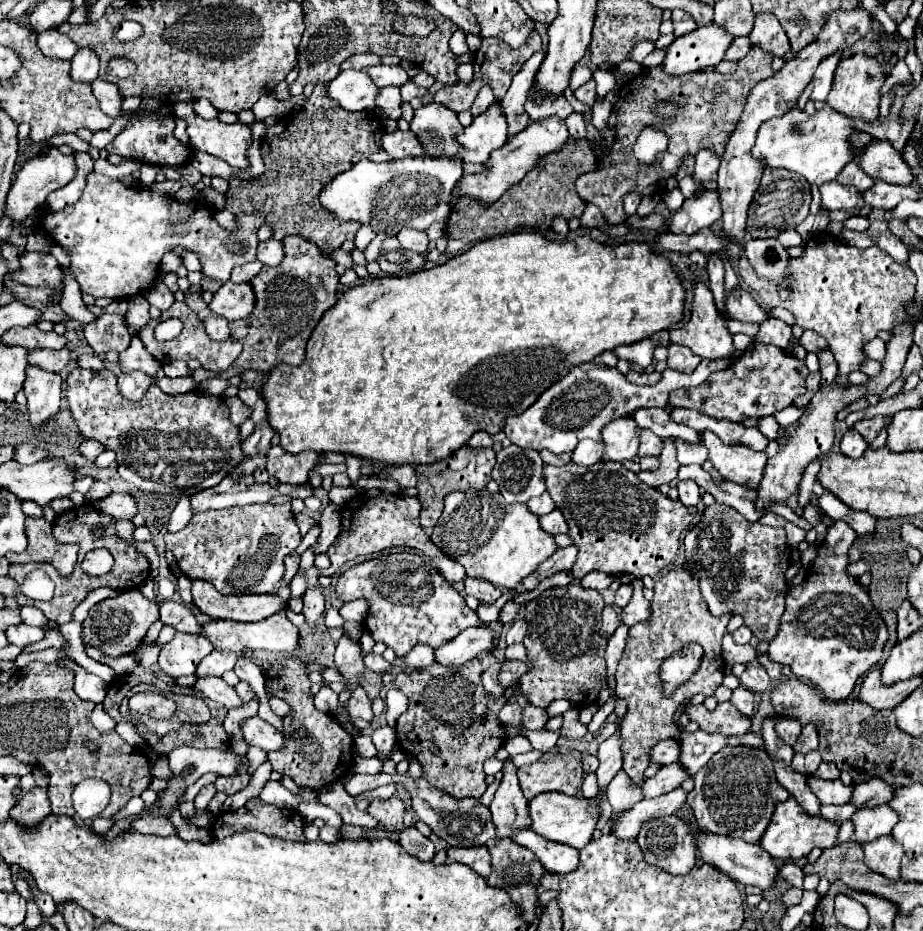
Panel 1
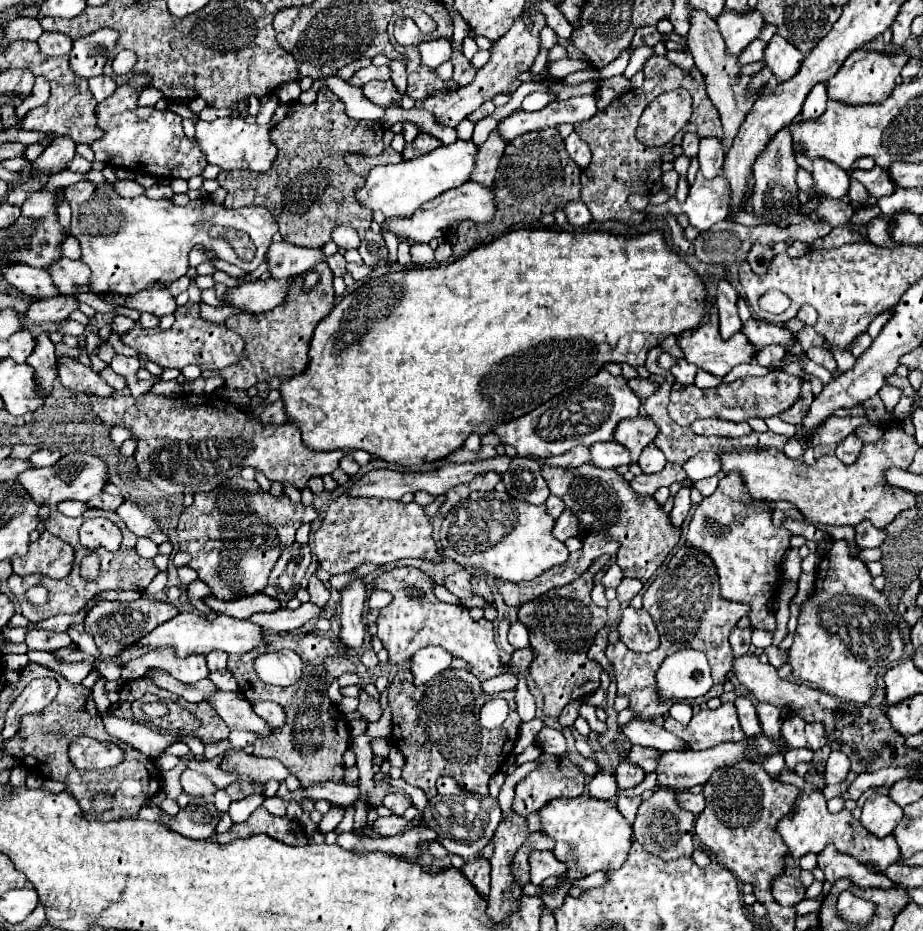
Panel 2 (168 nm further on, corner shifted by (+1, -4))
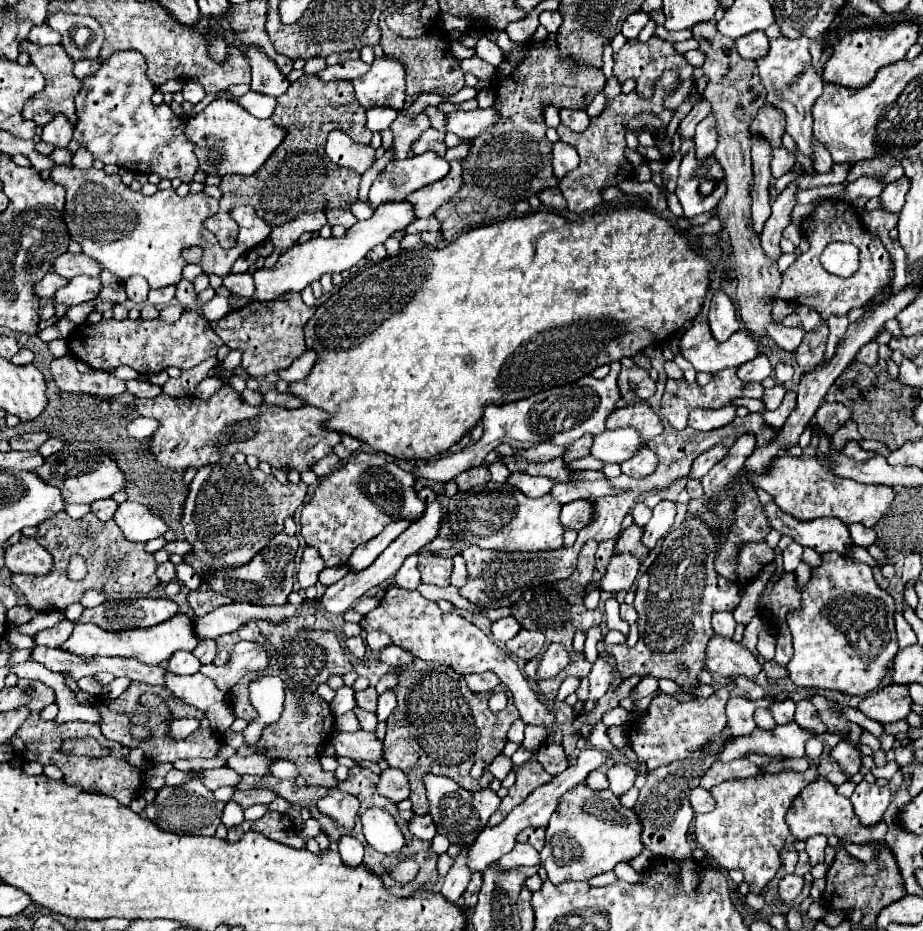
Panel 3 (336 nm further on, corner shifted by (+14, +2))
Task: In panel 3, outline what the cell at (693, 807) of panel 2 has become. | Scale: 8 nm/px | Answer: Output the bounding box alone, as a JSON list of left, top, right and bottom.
[690,788,714,812]

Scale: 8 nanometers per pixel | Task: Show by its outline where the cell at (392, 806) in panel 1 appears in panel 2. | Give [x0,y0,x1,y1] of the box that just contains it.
[383,792,413,816]

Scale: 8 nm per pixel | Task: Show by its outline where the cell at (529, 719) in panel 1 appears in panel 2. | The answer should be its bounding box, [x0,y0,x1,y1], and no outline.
[535,726,569,756]

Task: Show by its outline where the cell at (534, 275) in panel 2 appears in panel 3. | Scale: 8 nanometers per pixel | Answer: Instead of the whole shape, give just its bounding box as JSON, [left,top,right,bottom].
[288,206,710,458]

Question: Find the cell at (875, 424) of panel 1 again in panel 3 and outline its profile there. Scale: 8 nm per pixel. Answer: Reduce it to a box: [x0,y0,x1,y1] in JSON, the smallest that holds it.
[832,420,862,448]

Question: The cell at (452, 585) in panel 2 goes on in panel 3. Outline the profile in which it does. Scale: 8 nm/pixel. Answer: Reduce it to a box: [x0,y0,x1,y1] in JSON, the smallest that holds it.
[418,552,452,586]

